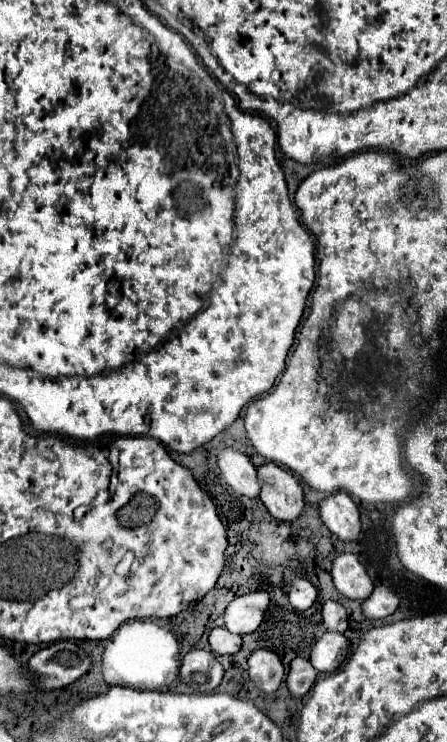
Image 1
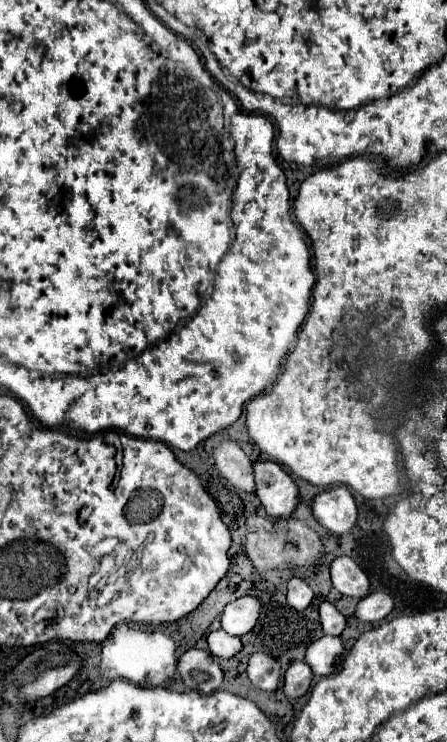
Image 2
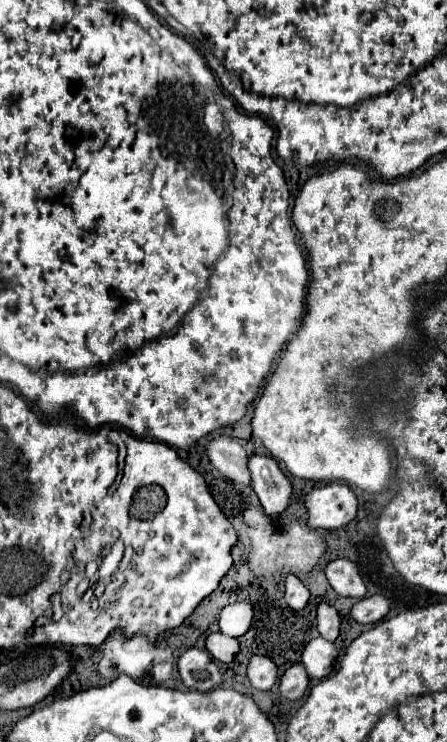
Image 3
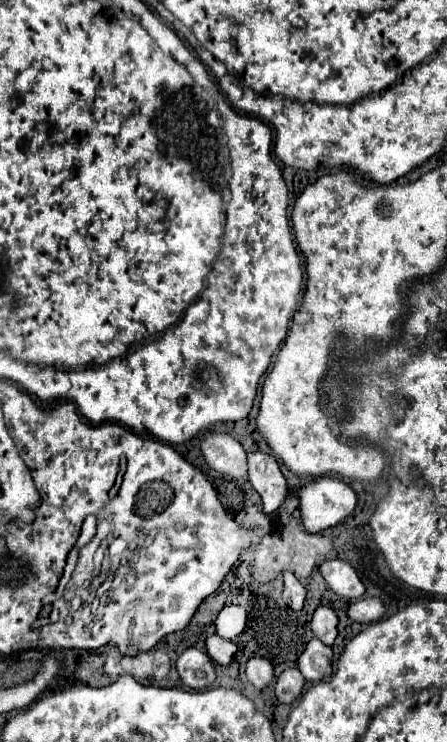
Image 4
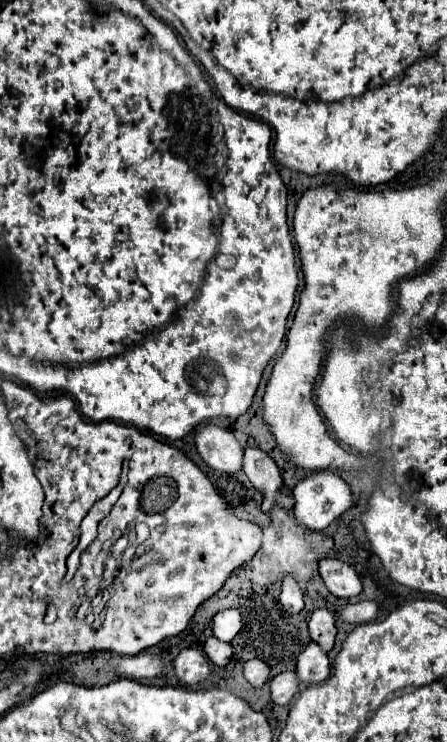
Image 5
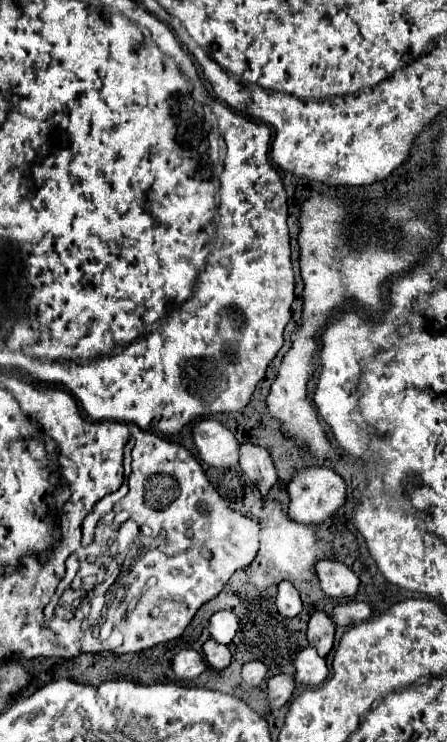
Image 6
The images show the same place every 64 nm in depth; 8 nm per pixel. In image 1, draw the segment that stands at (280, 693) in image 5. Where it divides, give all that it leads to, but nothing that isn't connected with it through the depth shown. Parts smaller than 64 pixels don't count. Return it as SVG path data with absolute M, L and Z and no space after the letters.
M294 658L288 672L288 690L294 696L304 696L316 682L318 670L306 658Z

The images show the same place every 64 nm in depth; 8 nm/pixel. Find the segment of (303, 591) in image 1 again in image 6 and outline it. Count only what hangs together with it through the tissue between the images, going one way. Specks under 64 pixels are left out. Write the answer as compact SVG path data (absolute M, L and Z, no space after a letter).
M282 580L278 584L278 596L276 596L276 606L278 606L278 612L282 616L296 616L300 610L302 610L302 600L300 600L300 594L296 590L296 586L290 582L290 580Z

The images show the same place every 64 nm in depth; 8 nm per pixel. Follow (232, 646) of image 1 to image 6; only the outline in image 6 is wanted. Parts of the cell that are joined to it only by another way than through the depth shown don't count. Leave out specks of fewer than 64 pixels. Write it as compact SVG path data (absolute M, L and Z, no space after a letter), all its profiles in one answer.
M212 638L206 640L206 644L204 644L204 656L206 656L208 664L210 664L212 668L216 668L216 670L226 668L226 666L230 664L230 660L232 660L232 654L230 654L228 646L226 646L226 644L218 644L218 642L212 640Z

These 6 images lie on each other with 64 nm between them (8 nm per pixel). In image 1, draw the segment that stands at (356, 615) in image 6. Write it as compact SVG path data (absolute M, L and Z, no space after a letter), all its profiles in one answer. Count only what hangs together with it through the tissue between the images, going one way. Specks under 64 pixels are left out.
M378 586L372 596L362 604L362 610L368 618L386 618L390 614L394 614L394 610L398 608L400 598L396 596L396 592L388 586Z

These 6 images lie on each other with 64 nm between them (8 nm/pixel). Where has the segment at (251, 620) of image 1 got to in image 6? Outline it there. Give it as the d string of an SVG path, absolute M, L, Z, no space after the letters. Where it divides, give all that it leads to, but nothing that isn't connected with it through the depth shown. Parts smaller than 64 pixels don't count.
M220 610L210 618L210 634L220 644L230 644L238 630L238 616L232 610Z

